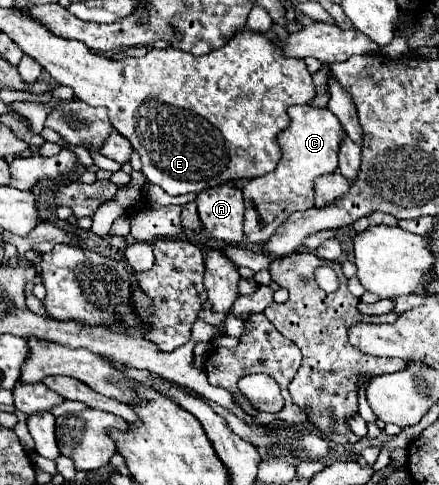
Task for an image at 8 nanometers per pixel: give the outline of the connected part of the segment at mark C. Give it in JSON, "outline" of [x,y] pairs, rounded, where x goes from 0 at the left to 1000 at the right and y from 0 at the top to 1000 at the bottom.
{"outline":[[[661,219],[656,227],[661,260],[633,276],[633,301],[642,326],[629,351],[565,371],[551,388],[556,400],[556,482],[560,499],[597,507],[629,470],[661,449],[674,433],[702,433],[715,425],[715,371],[733,359],[761,355],[770,346],[770,305],[779,293],[779,256],[747,223],[711,219]]]}

